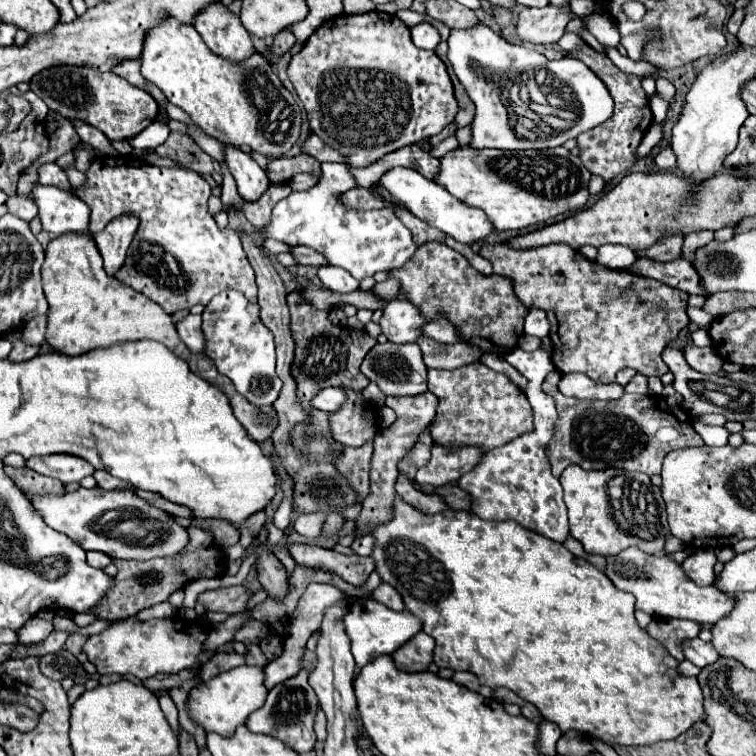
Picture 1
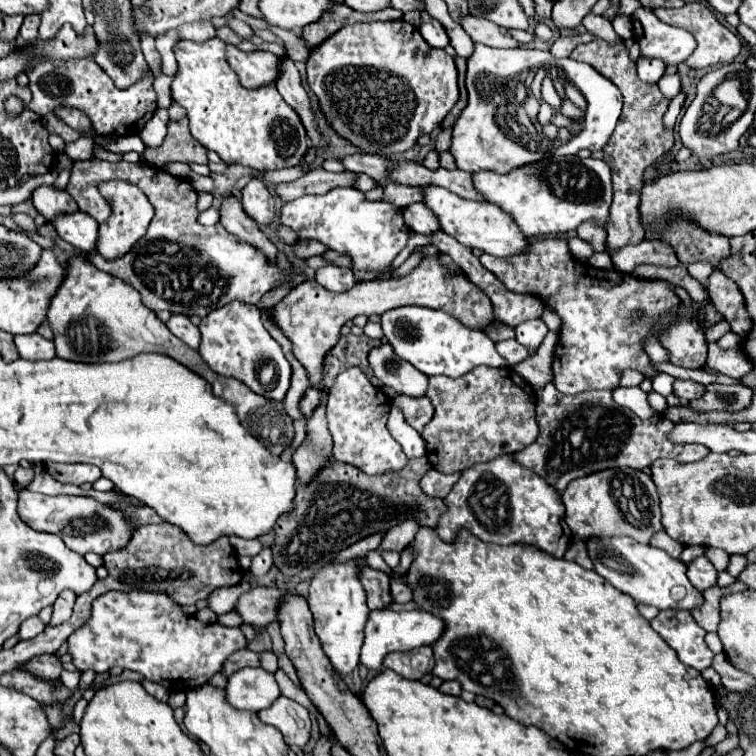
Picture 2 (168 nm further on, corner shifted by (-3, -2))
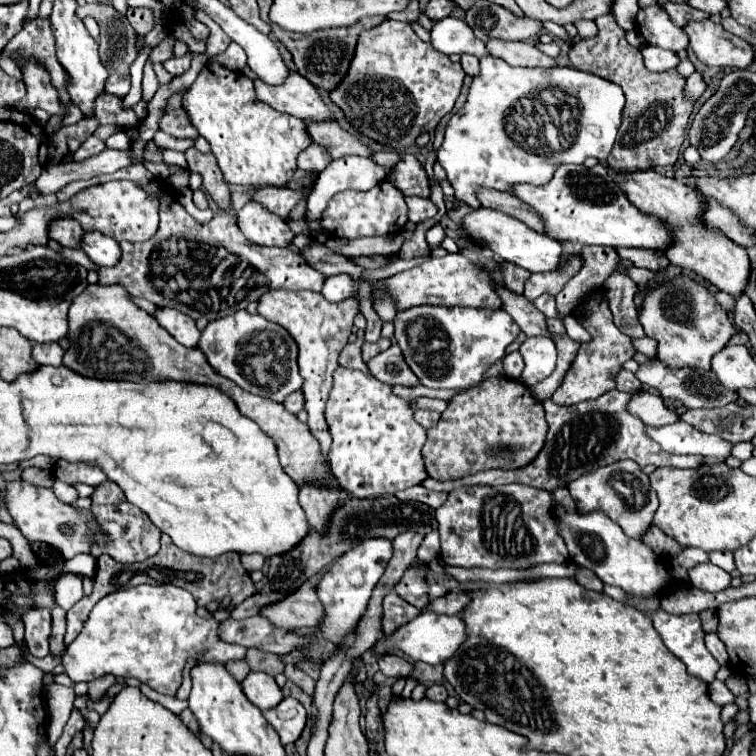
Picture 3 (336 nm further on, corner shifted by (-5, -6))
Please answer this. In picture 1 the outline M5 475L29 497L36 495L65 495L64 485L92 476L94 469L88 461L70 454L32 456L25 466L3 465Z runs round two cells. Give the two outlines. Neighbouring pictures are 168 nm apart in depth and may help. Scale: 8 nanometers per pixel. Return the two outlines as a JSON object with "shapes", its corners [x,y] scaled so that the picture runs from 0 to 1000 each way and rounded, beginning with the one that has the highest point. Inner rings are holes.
{"shapes":[[[[93,601],[42,603],[33,608],[33,616],[56,628],[78,634],[85,642],[108,636],[128,622],[116,610]]],[[[4,615],[7,628],[19,642],[38,657],[48,655],[86,655],[87,647],[78,634],[49,626],[36,616],[19,618]]]]}

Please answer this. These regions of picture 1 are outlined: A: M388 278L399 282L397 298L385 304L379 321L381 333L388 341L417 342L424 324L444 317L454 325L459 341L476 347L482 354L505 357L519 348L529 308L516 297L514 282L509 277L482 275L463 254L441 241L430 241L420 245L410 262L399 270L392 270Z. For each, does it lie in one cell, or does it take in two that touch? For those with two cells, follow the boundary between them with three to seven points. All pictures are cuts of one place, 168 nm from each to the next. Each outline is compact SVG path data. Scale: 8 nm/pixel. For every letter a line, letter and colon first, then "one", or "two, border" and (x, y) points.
A: two, border (396, 298), (411, 302), (427, 321)

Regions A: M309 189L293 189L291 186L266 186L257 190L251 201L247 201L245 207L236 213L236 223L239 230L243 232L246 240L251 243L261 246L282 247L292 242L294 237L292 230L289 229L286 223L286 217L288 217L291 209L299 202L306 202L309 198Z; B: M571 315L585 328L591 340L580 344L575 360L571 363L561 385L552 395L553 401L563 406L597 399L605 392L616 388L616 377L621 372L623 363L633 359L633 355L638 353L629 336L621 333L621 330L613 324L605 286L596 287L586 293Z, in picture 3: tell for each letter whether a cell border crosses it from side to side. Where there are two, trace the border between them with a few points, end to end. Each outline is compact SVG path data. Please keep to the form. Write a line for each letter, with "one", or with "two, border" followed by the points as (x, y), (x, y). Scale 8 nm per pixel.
A: two, border (252, 198), (269, 210), (285, 219)
B: one

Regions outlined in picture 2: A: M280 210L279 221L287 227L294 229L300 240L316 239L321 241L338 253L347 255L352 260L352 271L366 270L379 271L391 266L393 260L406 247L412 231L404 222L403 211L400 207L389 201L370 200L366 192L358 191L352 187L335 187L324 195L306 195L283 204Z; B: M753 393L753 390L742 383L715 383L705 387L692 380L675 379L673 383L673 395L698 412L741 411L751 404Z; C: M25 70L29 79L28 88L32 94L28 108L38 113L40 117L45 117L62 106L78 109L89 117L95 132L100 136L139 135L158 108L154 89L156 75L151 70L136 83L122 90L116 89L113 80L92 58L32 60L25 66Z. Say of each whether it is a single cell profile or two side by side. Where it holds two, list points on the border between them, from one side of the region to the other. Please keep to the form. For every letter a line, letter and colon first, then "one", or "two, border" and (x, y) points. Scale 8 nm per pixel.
A: one
B: two, border (704, 387), (705, 391), (698, 399), (687, 403)
C: one

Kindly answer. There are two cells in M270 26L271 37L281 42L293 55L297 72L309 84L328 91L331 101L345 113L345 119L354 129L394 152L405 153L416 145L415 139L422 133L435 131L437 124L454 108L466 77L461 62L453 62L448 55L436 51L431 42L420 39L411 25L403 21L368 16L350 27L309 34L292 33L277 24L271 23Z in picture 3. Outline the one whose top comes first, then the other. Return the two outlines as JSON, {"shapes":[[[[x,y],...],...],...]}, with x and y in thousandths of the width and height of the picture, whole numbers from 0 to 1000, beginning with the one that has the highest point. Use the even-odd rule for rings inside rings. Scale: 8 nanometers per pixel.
{"shapes":[[[[487,21],[463,33],[463,36],[429,38],[409,45],[386,44],[358,30],[358,49],[364,54],[372,56],[382,66],[382,70],[388,73],[393,95],[403,102],[409,111],[439,122],[439,118],[444,118],[451,104],[460,97],[462,82],[466,79],[478,41],[492,38],[507,28],[509,28],[507,21]]],[[[509,24],[509,28],[488,40],[478,41],[460,97],[444,118],[435,122],[438,134],[454,149],[456,157],[487,184],[504,189],[511,197],[533,201],[546,196],[549,184],[558,176],[570,176],[578,164],[601,143],[616,102],[610,82],[599,82],[593,73],[577,67],[570,56],[552,48],[541,30]]]]}

